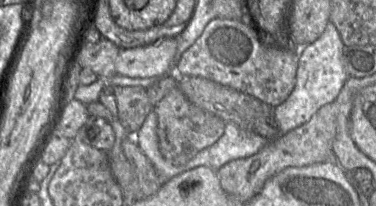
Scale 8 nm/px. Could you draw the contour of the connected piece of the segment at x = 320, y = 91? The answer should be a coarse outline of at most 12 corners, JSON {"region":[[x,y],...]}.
{"region":[[329,21],[297,49],[294,89],[273,108],[279,136],[336,100],[349,78]]}

